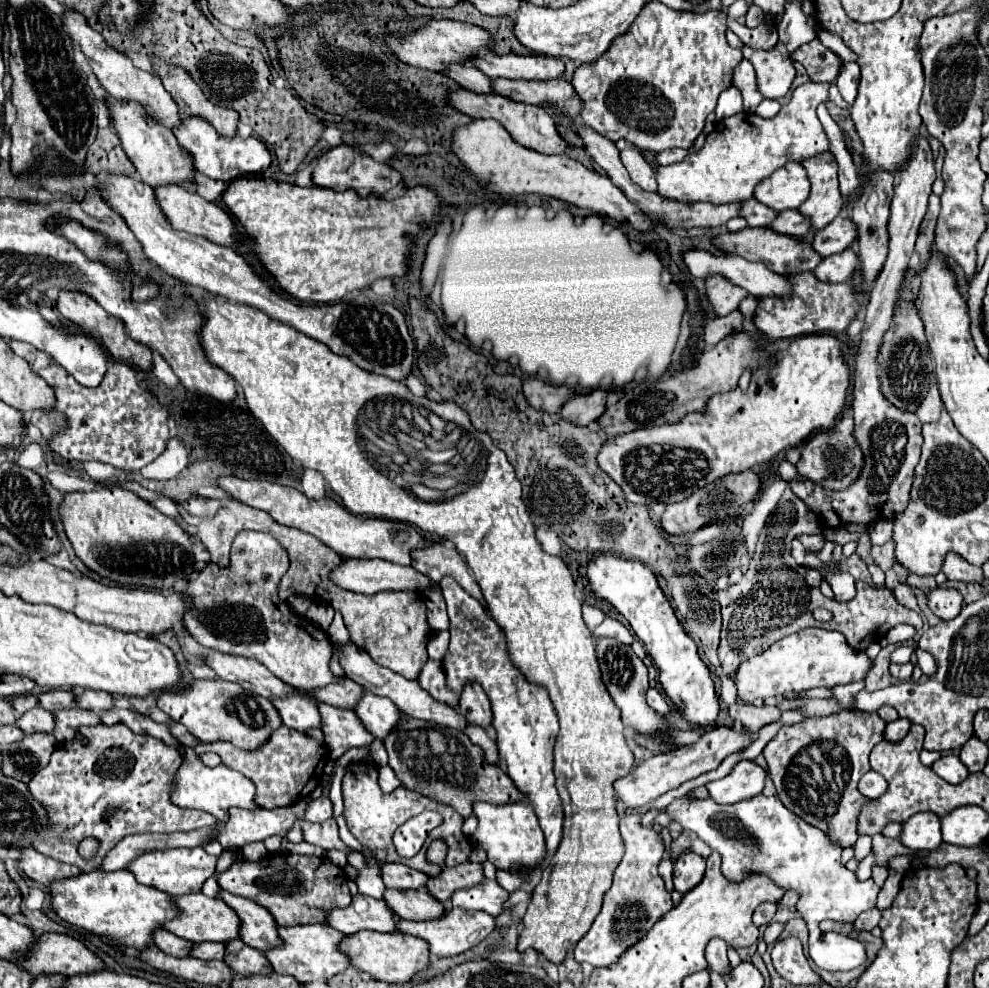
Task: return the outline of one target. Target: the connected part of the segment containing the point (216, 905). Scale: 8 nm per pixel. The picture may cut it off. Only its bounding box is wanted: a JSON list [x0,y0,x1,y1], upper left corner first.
[163,893,241,943]

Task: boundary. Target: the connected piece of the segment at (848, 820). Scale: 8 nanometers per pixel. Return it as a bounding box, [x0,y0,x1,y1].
[763,711,885,847]

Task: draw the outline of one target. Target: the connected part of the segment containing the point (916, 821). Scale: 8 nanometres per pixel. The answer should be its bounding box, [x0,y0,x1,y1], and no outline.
[901,811,943,851]

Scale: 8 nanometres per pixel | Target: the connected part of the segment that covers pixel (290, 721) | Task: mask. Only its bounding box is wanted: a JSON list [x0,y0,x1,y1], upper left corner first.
[273,695,321,733]

